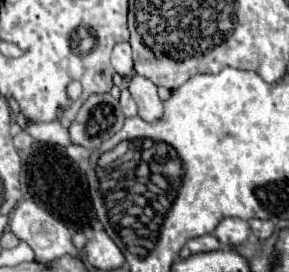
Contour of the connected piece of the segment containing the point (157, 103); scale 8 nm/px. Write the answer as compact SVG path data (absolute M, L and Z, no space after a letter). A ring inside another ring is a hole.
M135 74L129 84L129 92L139 108L139 116L145 122L157 122L163 116L163 102L157 94L157 86L151 80Z

